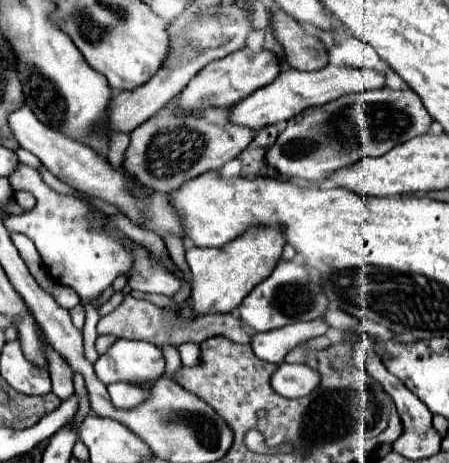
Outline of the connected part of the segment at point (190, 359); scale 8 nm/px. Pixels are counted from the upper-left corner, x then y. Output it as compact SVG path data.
M181 344L179 354L183 360L183 366L193 366L199 360L199 344Z

